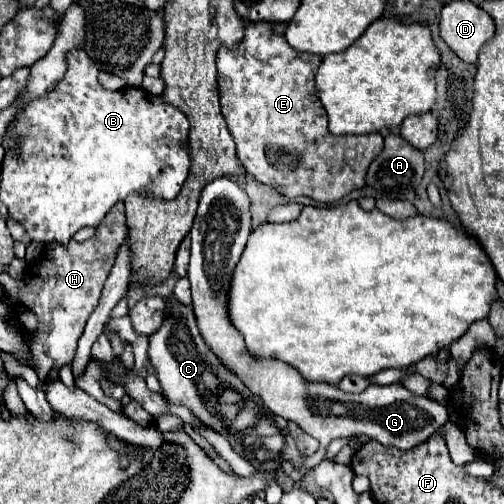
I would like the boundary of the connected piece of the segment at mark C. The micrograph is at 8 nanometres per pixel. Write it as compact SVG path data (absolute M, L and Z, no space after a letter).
M168 296L166 302L170 304L170 312L168 318L164 320L164 326L154 332L150 336L150 348L148 348L148 356L152 366L156 368L156 376L162 384L162 392L164 396L174 402L174 404L184 404L194 416L202 418L202 422L214 426L222 436L228 436L228 430L224 428L224 422L210 412L206 398L216 398L216 394L220 394L224 388L232 386L234 390L238 390L242 396L252 398L256 404L260 404L260 400L256 396L252 396L240 382L238 378L234 378L220 362L218 358L212 354L212 350L206 346L206 342L202 340L198 326L196 326L196 318L190 306L178 304L178 300L174 296Z

